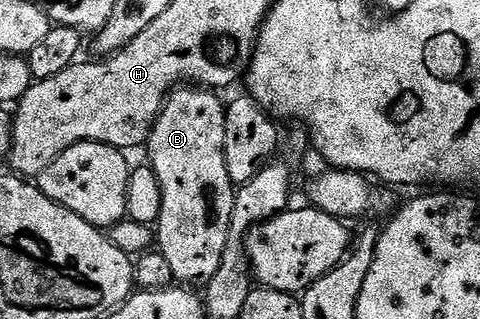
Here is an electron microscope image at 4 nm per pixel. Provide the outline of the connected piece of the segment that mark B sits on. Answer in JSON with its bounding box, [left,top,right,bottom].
[146,87,237,287]

